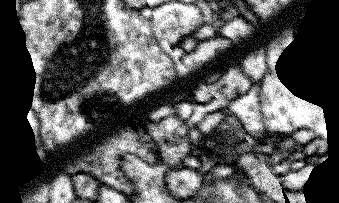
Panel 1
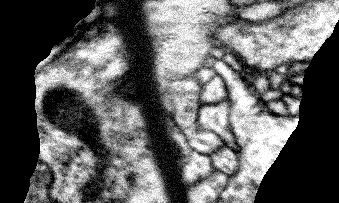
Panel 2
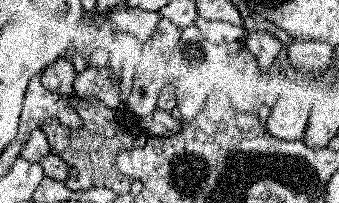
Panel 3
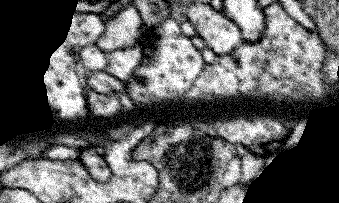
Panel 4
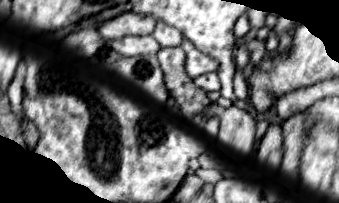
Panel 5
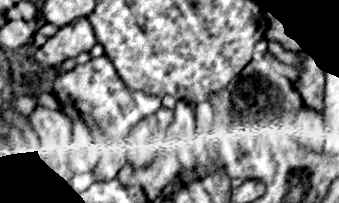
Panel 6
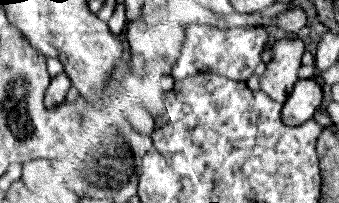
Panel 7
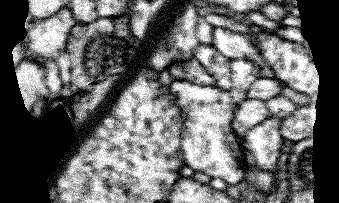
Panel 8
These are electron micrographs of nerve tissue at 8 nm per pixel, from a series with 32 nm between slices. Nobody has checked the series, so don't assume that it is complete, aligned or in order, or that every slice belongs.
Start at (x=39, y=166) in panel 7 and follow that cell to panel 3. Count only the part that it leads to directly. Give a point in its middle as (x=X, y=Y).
(x=38, y=146)

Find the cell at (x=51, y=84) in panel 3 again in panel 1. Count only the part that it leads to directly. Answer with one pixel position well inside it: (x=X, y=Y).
(x=181, y=182)

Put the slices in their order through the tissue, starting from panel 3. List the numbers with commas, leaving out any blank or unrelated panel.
3, 1, 5, 2, 4, 8, 6, 7

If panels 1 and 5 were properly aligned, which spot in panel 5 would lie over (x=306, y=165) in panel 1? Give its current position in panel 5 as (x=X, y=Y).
(x=277, y=30)

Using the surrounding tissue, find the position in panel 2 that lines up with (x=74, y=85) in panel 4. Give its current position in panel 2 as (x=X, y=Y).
(x=242, y=136)

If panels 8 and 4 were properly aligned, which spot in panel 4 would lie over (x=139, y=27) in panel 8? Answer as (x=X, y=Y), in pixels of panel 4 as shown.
(x=148, y=183)

